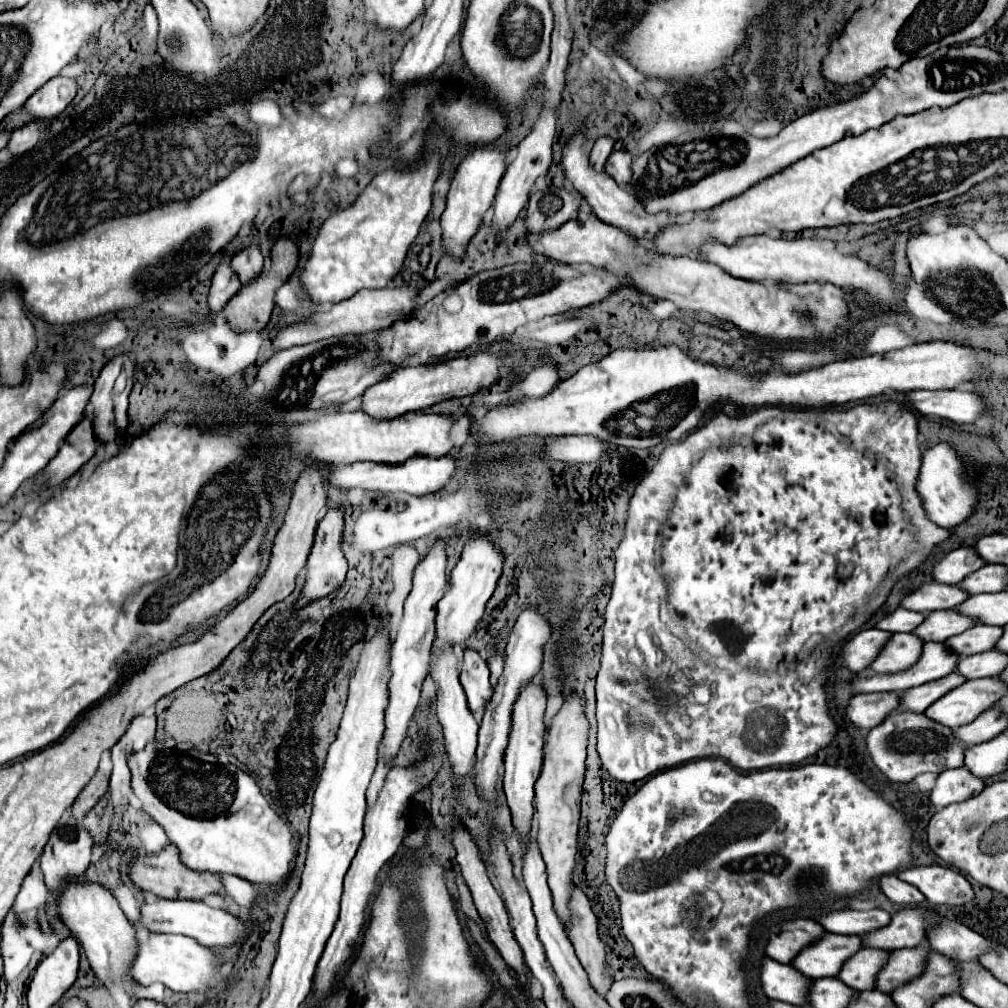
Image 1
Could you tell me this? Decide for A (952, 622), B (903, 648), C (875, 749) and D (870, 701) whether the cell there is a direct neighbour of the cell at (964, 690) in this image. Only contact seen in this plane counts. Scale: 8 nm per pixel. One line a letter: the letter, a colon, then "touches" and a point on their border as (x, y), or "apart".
A: apart
B: apart
C: touches (937, 722)
D: apart

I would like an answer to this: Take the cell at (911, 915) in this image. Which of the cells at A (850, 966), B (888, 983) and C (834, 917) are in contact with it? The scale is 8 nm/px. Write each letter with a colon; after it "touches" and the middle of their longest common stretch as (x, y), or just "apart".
A: touches (875, 949)
B: touches (903, 948)
C: touches (876, 928)

